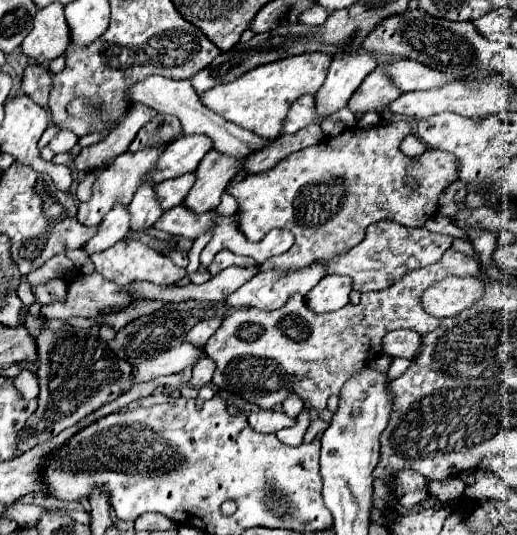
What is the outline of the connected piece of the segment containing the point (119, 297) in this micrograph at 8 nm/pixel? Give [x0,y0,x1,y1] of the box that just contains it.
[40,271,132,319]

